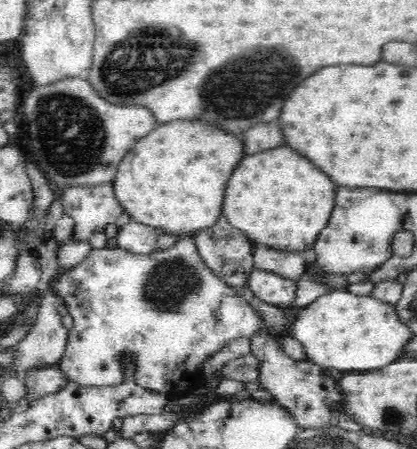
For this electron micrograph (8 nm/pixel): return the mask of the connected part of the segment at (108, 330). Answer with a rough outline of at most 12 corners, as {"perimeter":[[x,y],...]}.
{"perimeter":[[194,235],[91,249],[48,287],[67,381],[174,398],[267,325]]}

